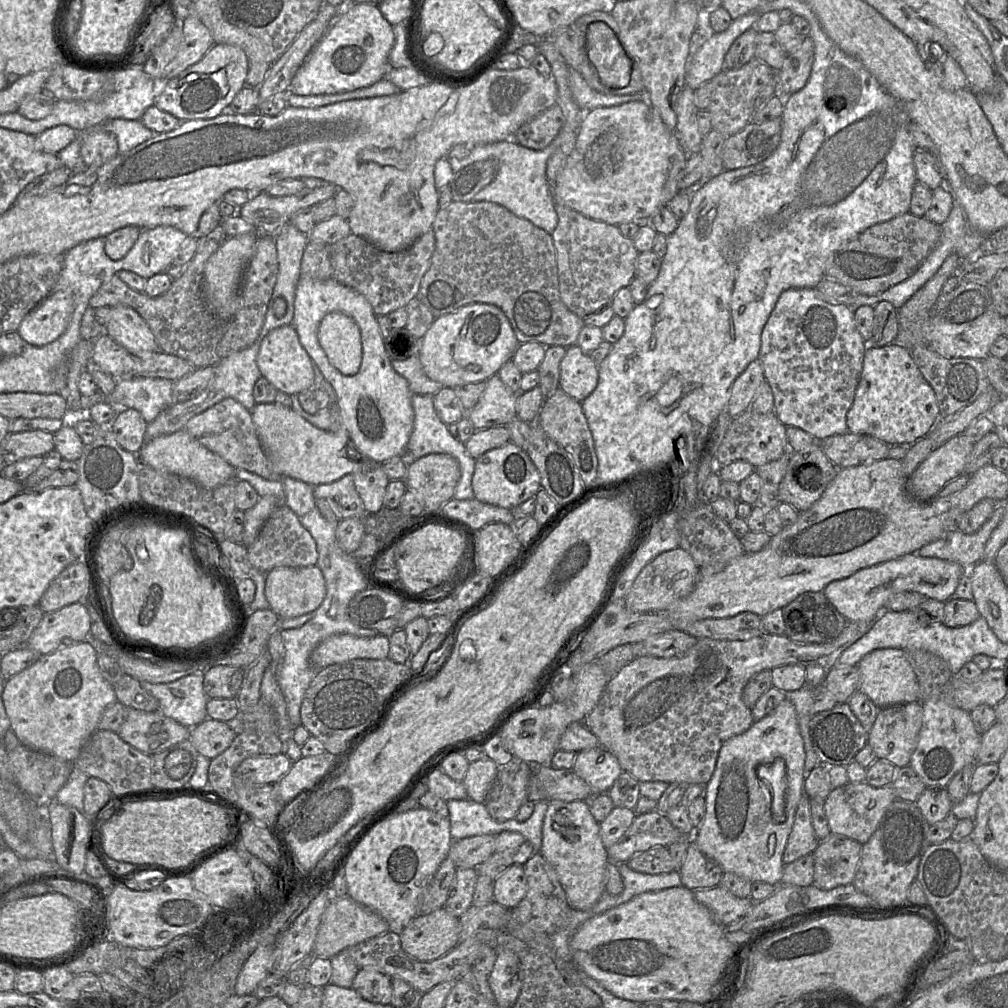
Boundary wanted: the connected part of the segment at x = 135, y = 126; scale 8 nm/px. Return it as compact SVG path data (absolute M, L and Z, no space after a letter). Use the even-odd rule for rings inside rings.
M112 119L100 126L115 135L120 154L130 151L158 134L148 129L140 120Z

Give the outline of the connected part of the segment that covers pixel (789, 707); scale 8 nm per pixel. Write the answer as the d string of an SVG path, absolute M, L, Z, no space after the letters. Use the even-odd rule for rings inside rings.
M786 699L772 713L754 722L744 733L726 740L719 750L713 775L705 785L705 817L699 829L693 834L698 849L708 858L716 861L724 872L732 872L752 882L766 882L778 886L781 883L784 864L782 862L789 834L792 830L796 809L804 792L805 751L800 734L797 714L793 703ZM776 759L783 759L786 771L785 783L773 791L763 780L764 774L757 774L760 766L771 766ZM777 802L777 820L772 815L772 803Z

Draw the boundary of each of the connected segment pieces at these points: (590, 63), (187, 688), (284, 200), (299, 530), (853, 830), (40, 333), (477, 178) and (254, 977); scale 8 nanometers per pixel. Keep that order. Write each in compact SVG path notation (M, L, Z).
M595 11L585 14L572 26L580 36L584 50L584 61L579 66L579 73L590 88L611 95L644 93L645 87L638 64L632 64L622 47L618 39L618 24L609 12Z
M194 673L170 683L141 683L159 702L164 716L192 729L207 718L208 697L203 690L203 673Z
M328 183L314 189L305 187L289 196L249 193L249 200L239 208L239 215L251 222L259 235L276 236L295 213L334 197L338 189L335 184Z
M285 504L272 512L254 543L247 547L247 552L252 567L263 573L268 573L277 567L315 566L318 561L315 540L303 527L300 518Z
M866 781L861 783L848 782L832 789L824 801L824 811L828 820L830 832L844 835L865 844L878 828L887 808L897 799L891 785L873 787Z
M69 289L51 292L22 320L17 333L26 344L45 346L64 333L73 309L74 300Z
M495 159L473 162L453 174L449 183L453 202L471 202L481 189L490 184L499 169Z
M258 945L242 966L235 984L235 994L250 995L258 983L272 972L273 946Z

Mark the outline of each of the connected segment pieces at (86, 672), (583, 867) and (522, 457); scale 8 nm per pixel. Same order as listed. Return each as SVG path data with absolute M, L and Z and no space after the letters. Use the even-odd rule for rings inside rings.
M88 641L65 644L56 651L42 655L30 667L5 680L2 700L10 720L10 729L21 745L63 761L74 762L88 741L98 729L99 720L105 709L116 702L113 685L101 675L97 665L97 651Z
M548 801L539 853L556 871L570 908L588 910L600 899L605 891L605 869L610 860L589 801Z
M512 442L491 449L476 459L472 476L474 498L480 502L514 510L541 488L540 475L528 454Z

